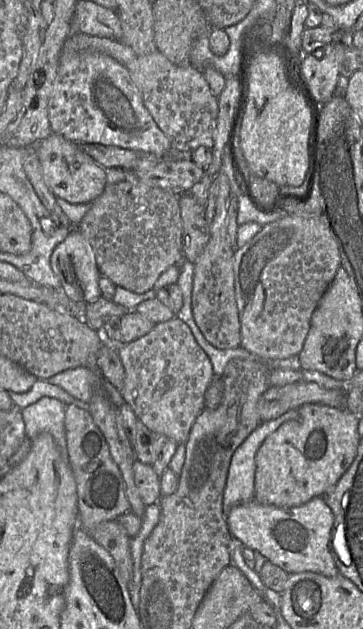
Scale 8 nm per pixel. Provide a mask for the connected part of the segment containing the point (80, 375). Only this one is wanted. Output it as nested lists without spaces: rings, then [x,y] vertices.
[[[76,367],[64,370],[46,381],[61,387],[75,399],[88,403],[94,394],[96,375],[86,367]]]

